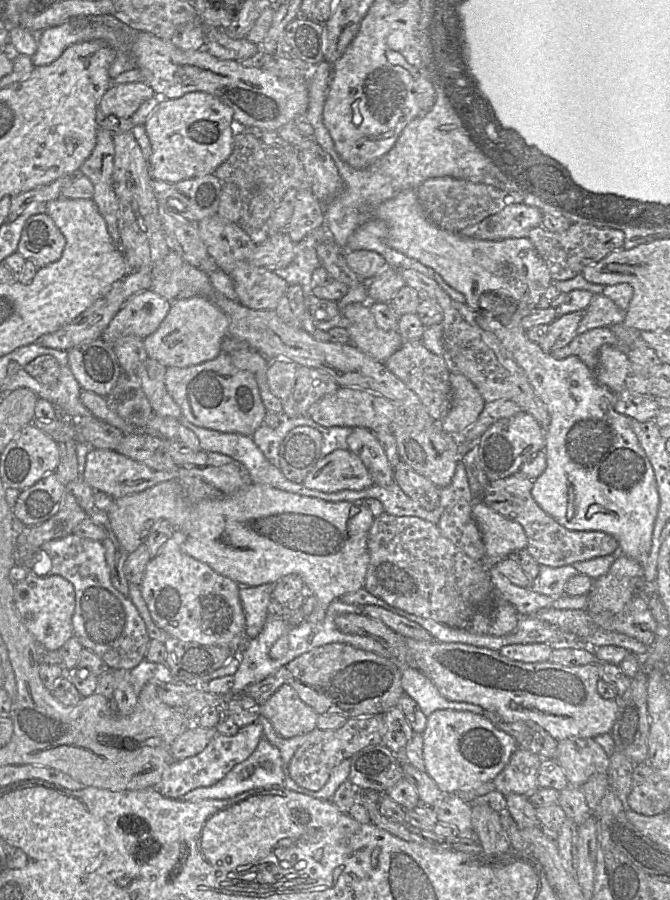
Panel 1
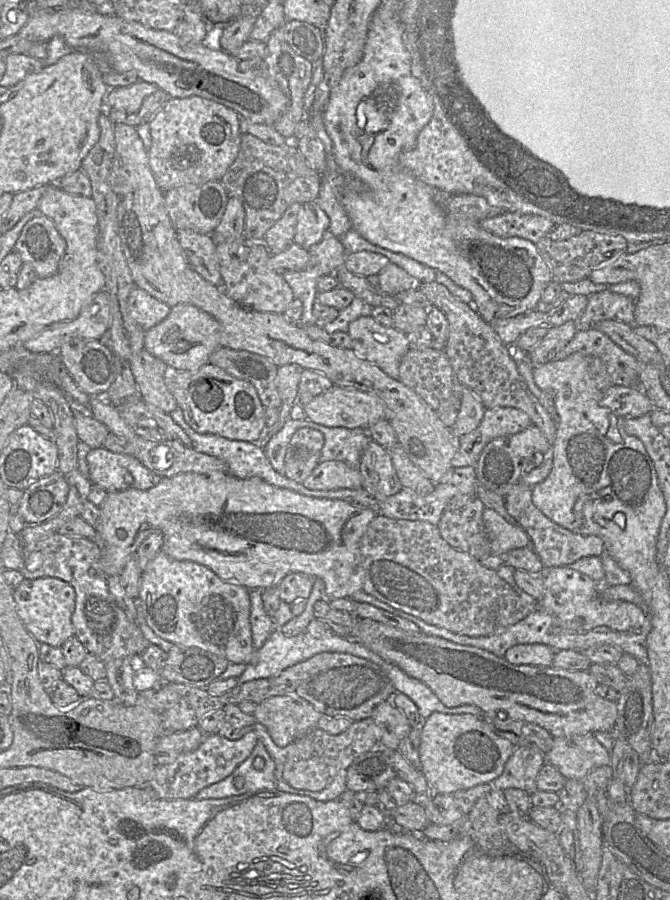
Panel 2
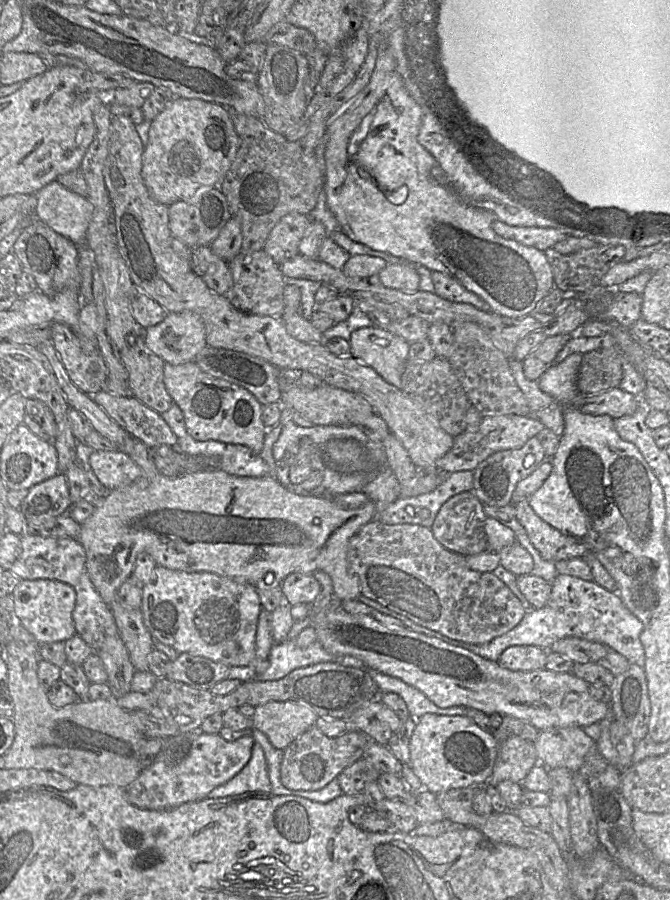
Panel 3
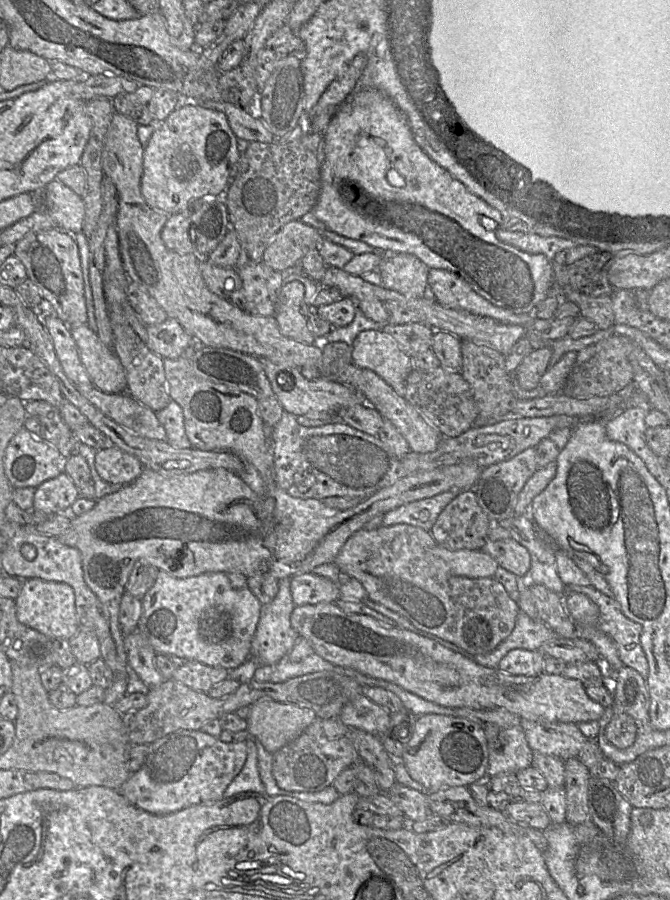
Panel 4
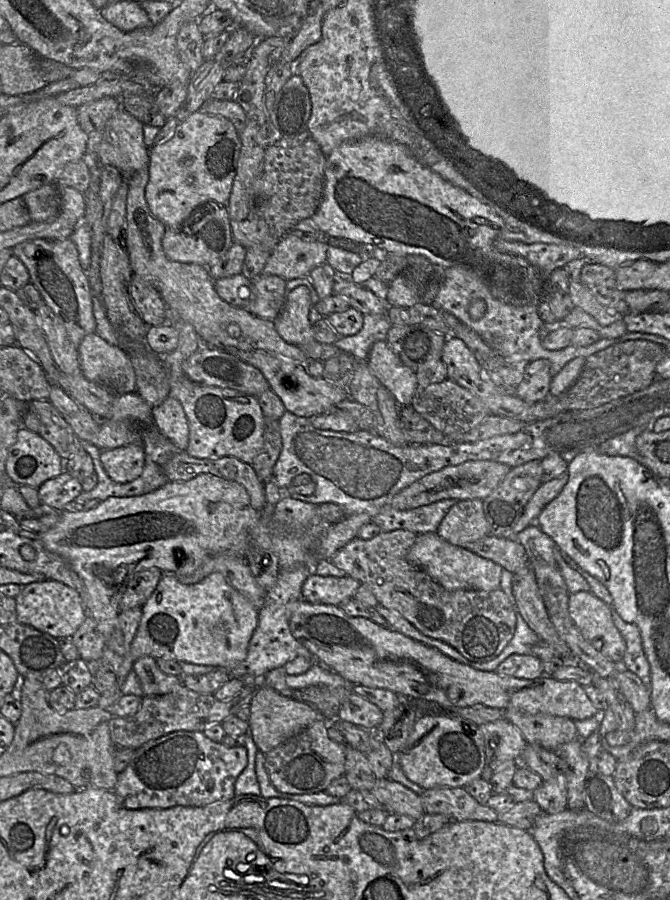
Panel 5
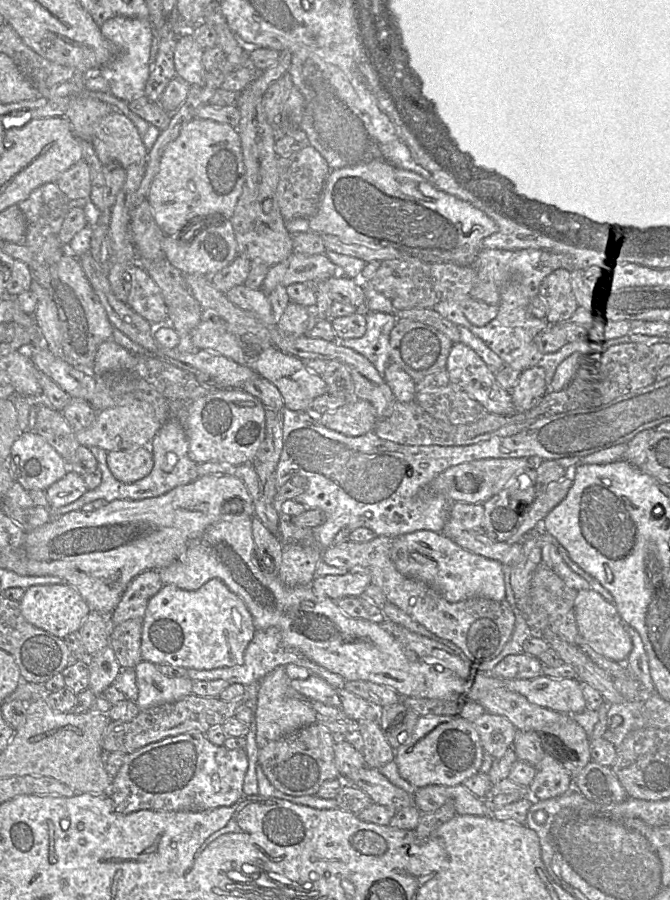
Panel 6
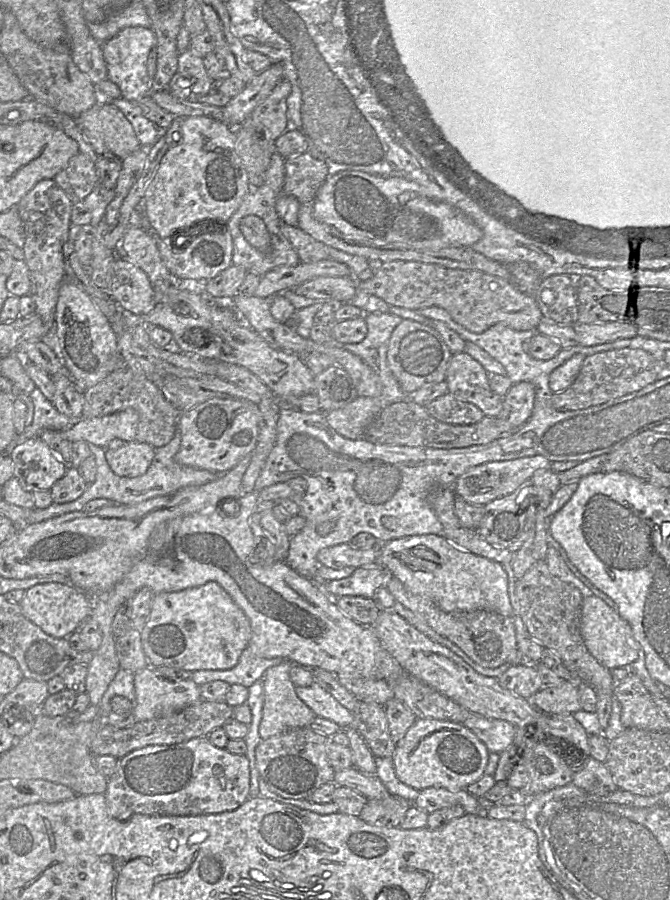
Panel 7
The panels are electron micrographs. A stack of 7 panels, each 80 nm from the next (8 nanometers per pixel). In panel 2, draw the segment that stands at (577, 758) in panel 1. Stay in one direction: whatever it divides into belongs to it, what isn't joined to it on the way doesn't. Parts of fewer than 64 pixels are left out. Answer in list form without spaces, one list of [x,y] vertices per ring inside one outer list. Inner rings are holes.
[[[593,734],[553,738],[551,749],[545,754],[546,761],[555,766],[566,779],[582,781],[593,768],[610,764],[610,753]]]

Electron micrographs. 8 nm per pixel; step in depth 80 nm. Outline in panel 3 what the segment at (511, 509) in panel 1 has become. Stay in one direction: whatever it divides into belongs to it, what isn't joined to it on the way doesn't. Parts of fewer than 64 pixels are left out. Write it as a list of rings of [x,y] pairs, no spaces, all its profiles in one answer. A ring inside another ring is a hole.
[[[529,499],[515,503],[514,508],[516,517],[525,528],[531,543],[545,560],[557,562],[585,558],[590,553],[585,544],[542,520],[531,508]]]

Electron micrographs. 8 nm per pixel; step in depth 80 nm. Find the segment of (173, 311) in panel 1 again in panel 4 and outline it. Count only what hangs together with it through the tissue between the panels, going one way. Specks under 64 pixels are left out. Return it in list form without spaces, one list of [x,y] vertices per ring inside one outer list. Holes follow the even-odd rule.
[[[167,317],[157,325],[146,326],[147,347],[161,358],[179,357],[196,341],[177,320]]]

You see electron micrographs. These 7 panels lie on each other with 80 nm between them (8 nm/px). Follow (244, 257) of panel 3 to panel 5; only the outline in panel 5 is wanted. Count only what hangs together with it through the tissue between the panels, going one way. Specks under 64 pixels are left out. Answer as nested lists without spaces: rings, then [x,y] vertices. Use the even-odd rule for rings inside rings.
[[[261,273],[251,282],[255,299],[246,306],[245,310],[254,316],[274,321],[285,303],[287,281],[279,276]]]

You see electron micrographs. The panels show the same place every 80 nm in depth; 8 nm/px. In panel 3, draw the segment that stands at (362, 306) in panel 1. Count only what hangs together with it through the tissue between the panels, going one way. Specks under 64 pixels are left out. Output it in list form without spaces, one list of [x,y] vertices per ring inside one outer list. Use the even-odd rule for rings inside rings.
[[[371,326],[359,328],[351,333],[351,356],[376,370],[388,383],[402,388],[401,376],[408,361],[409,343],[385,328]]]

